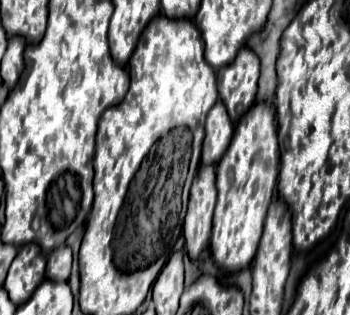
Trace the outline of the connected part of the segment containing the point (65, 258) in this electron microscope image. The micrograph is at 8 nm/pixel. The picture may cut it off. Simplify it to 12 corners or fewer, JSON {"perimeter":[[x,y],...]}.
{"perimeter":[[60,246],[48,254],[46,278],[70,276],[72,250]]}

